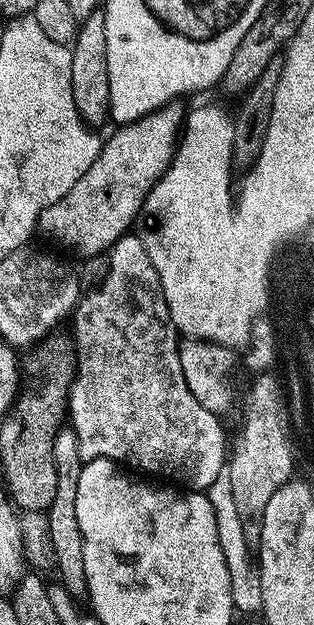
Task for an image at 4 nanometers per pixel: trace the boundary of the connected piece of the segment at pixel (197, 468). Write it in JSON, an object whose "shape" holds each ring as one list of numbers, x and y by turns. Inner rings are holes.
{"shape":[[139,235,121,236,112,245,107,258,108,273,104,281,93,292,85,291,81,295,70,317,76,372,72,391,68,394,66,416,78,438,78,454,81,461,104,456,123,462,129,469,141,468,152,476,161,476,164,479,161,481,171,482,181,489,204,492,215,480,221,479,226,468,225,427,217,413,200,405,198,398,190,394,190,386,186,386,178,333,172,327,154,262,150,262,150,254,146,254,146,246,142,246]]}

